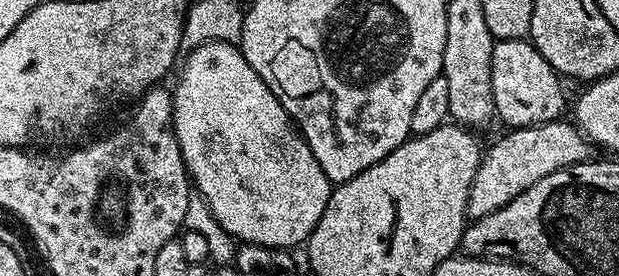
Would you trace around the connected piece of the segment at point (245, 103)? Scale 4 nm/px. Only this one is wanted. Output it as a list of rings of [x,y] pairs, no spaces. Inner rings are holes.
[[[207,41],[197,49],[191,50],[187,55],[188,58],[186,58],[187,56],[183,58],[183,61],[185,60],[184,70],[181,71],[180,78],[176,81],[176,89],[171,90],[172,130],[195,192],[199,193],[202,199],[206,199],[210,211],[214,211],[214,219],[218,219],[218,223],[230,236],[236,238],[237,242],[285,250],[291,250],[292,245],[303,246],[307,242],[308,236],[314,231],[318,219],[322,219],[322,211],[326,211],[326,203],[334,188],[333,182],[329,181],[326,171],[322,171],[322,167],[318,167],[318,159],[314,159],[314,151],[310,151],[300,130],[296,128],[292,118],[288,116],[282,103],[276,98],[274,91],[270,91],[270,87],[266,87],[262,75],[258,75],[258,71],[254,71],[254,67],[250,67],[250,63],[246,63],[239,44],[230,41]]]

